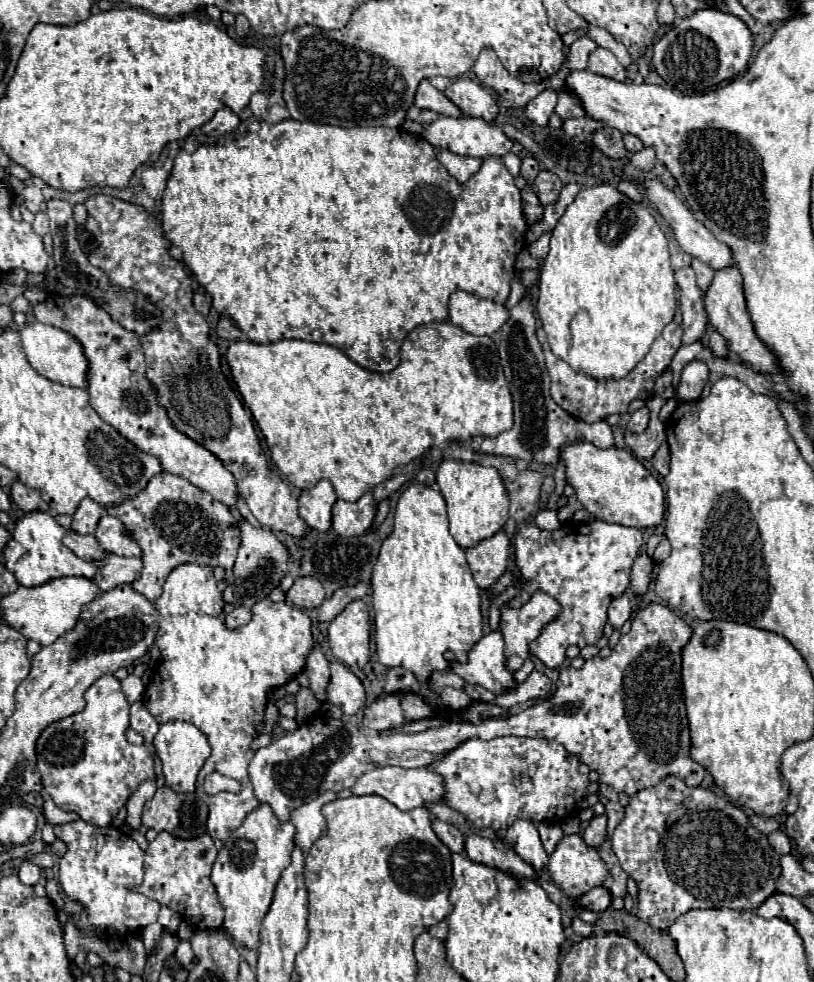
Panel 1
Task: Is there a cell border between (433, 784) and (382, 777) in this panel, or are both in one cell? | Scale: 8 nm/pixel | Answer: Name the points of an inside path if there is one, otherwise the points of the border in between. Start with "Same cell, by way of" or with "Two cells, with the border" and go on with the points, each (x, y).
Same cell, by way of (408, 781)

